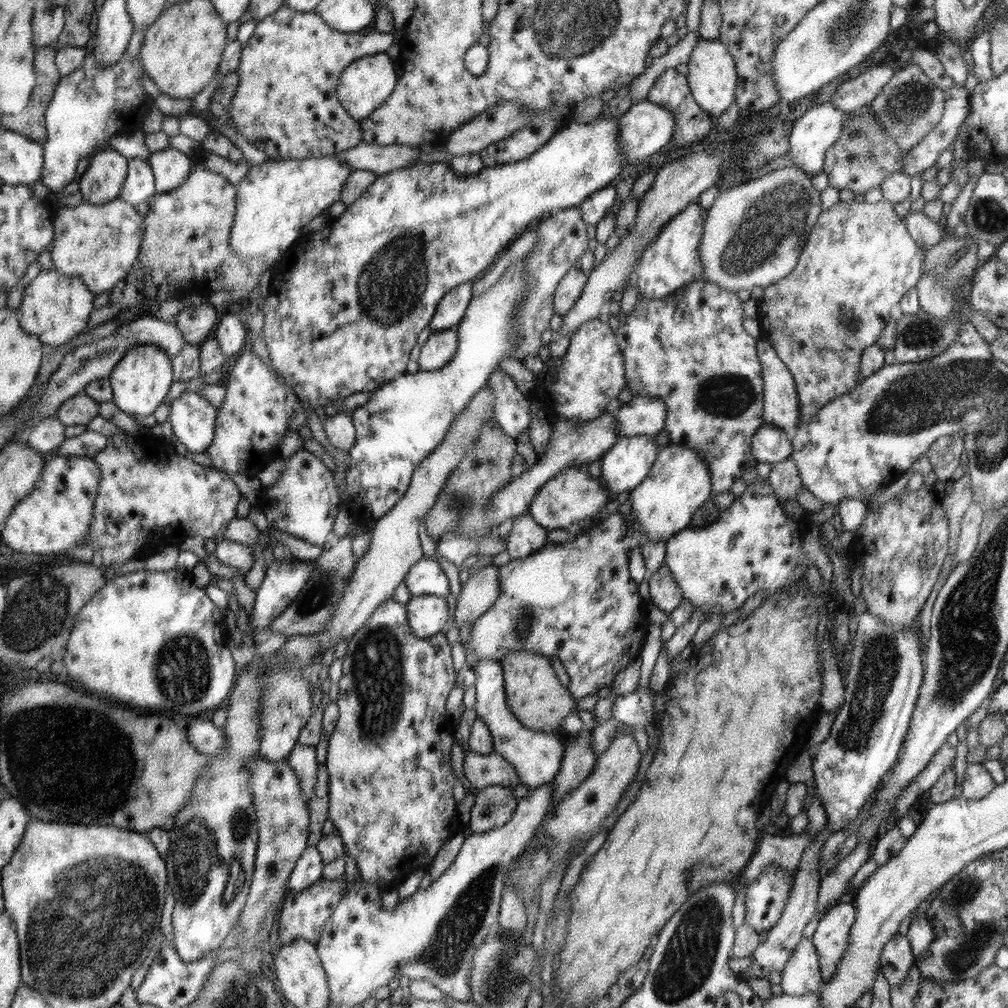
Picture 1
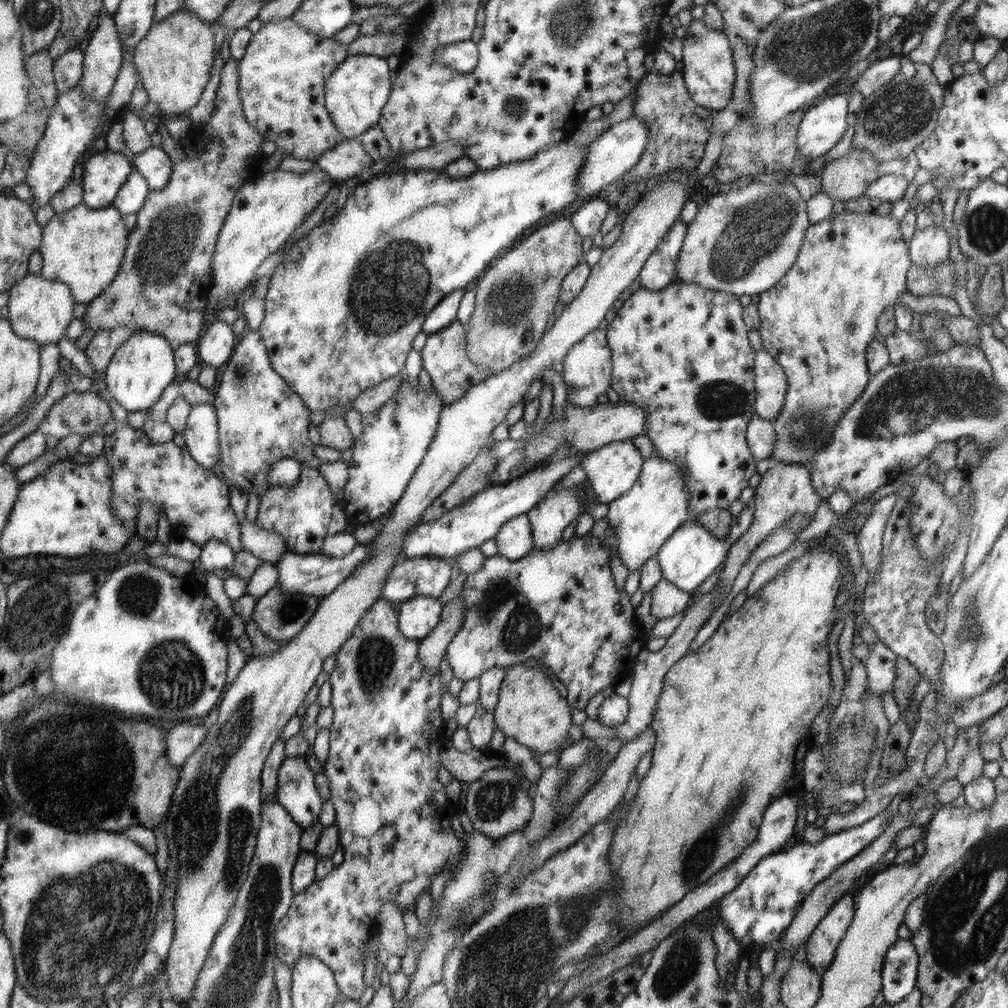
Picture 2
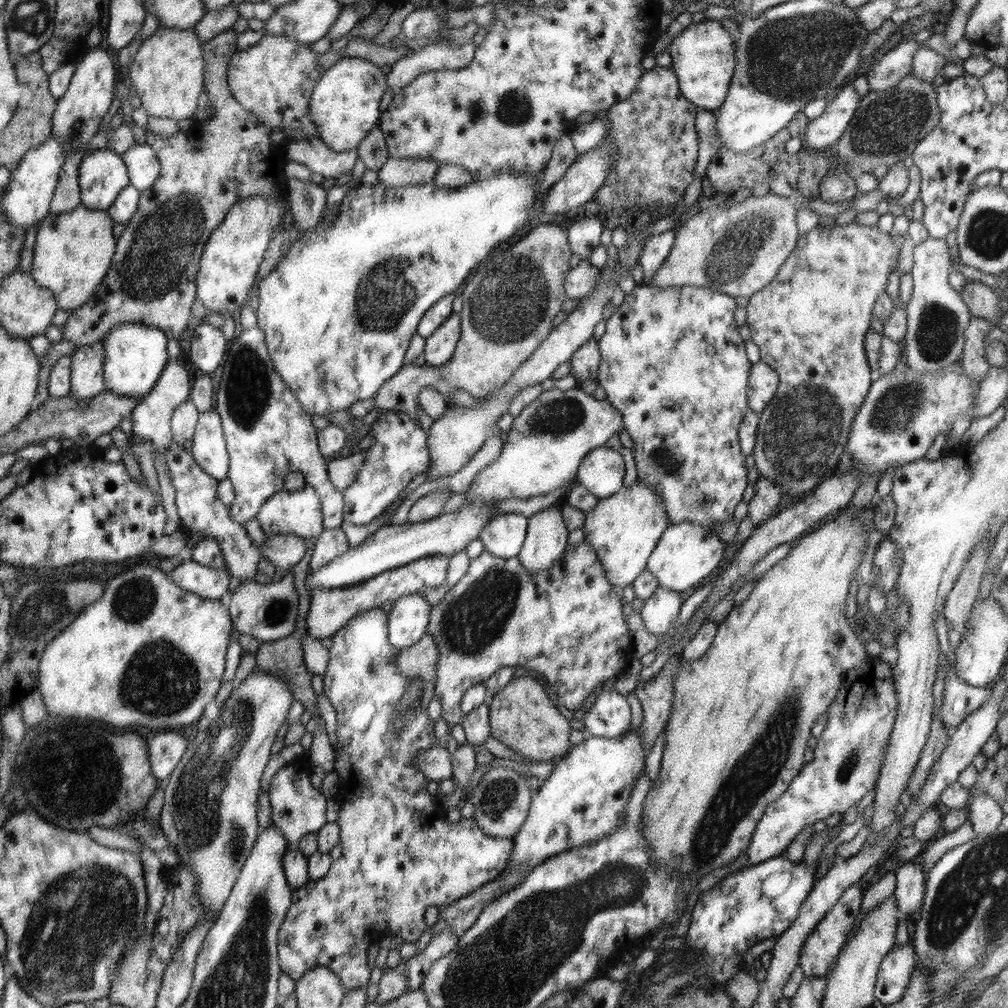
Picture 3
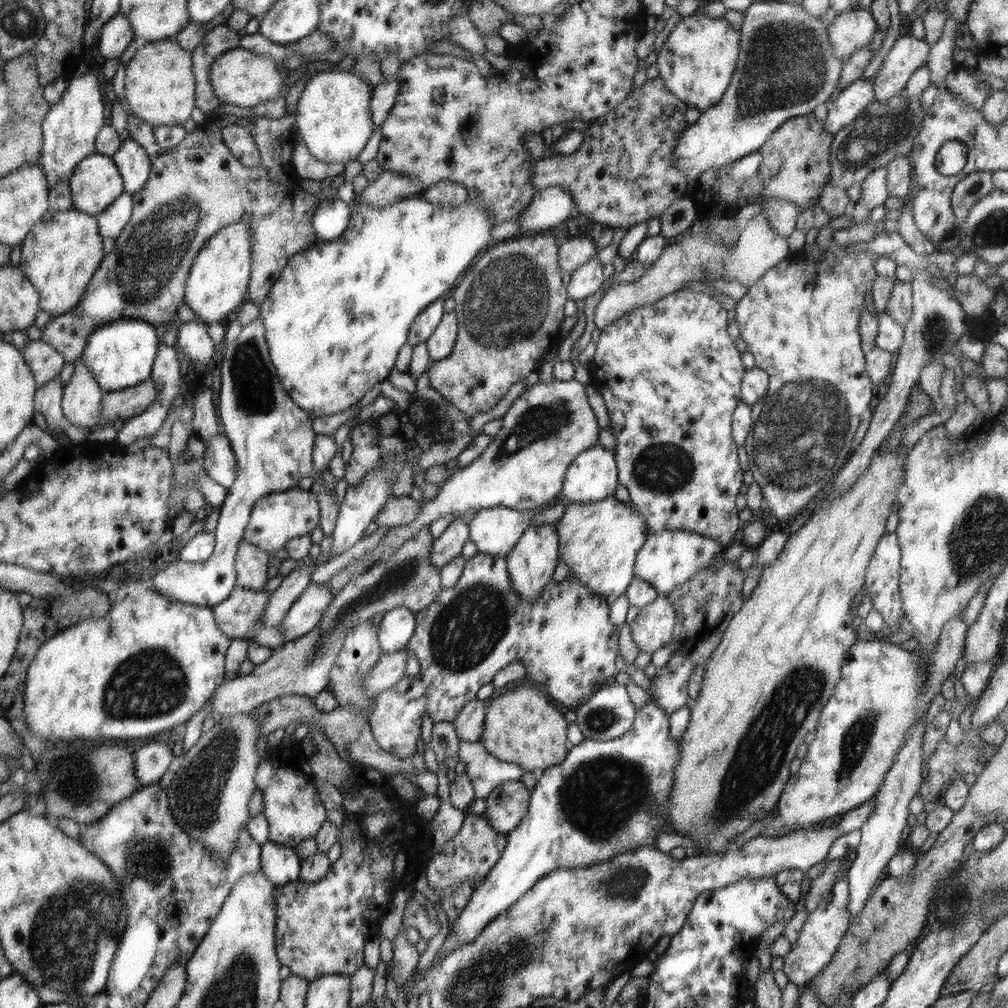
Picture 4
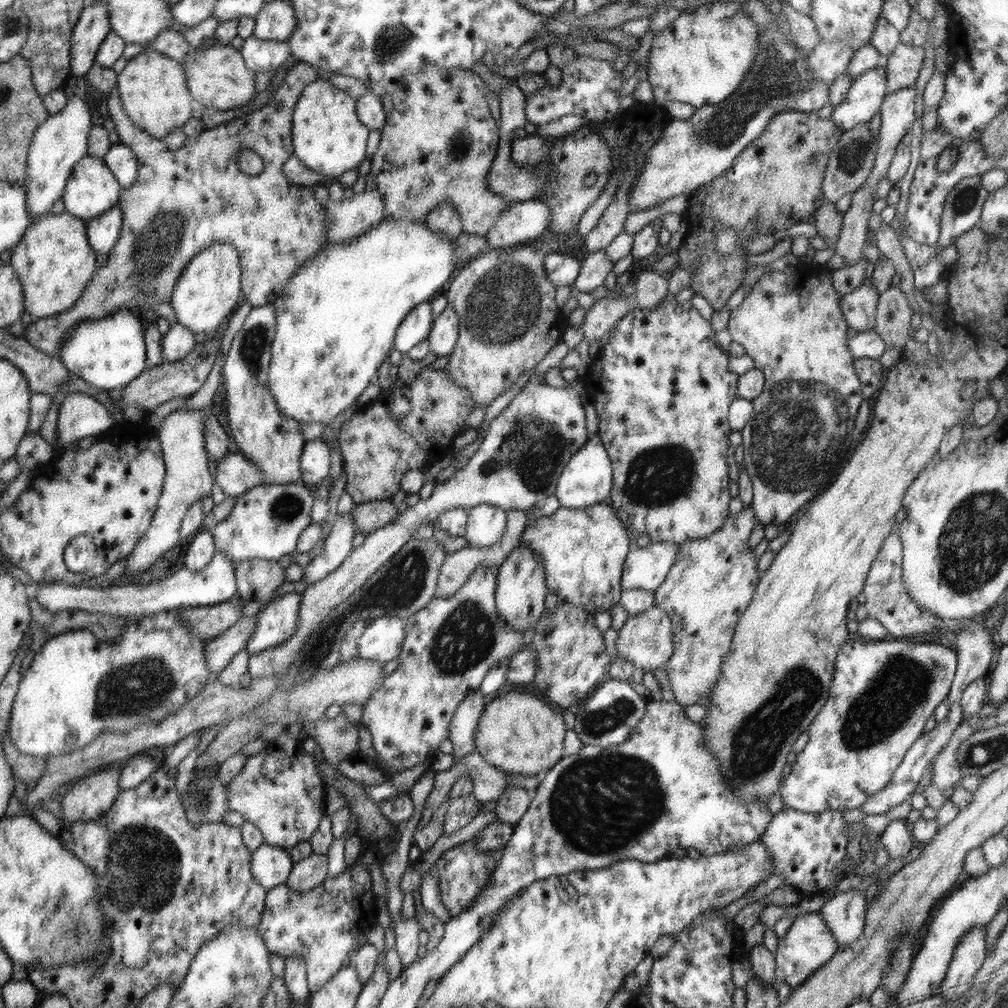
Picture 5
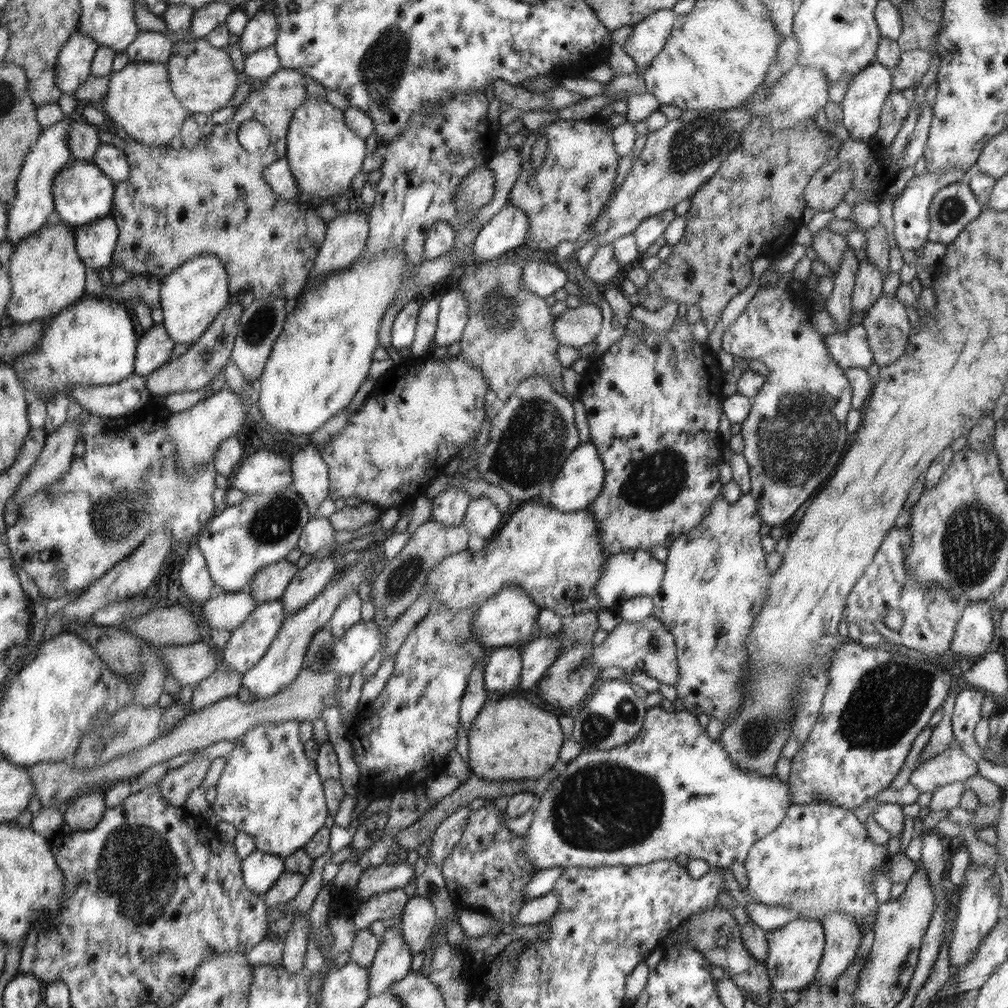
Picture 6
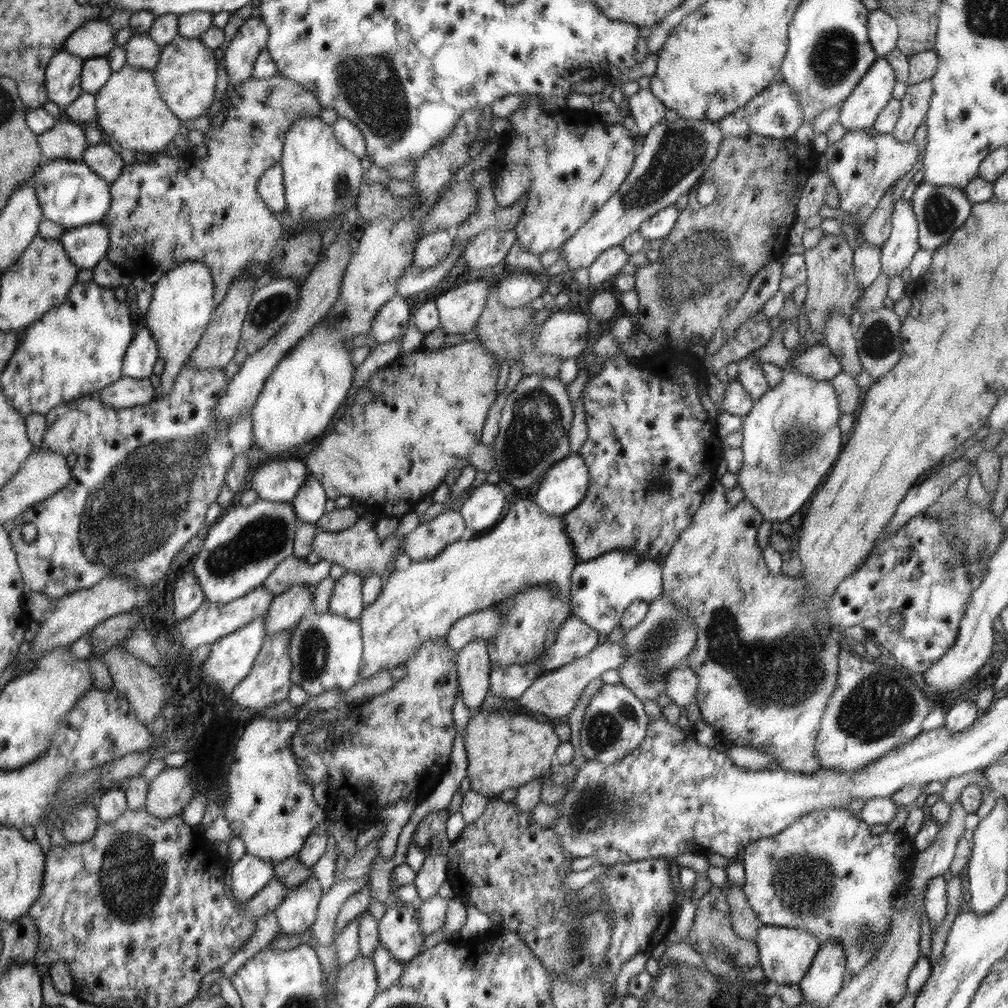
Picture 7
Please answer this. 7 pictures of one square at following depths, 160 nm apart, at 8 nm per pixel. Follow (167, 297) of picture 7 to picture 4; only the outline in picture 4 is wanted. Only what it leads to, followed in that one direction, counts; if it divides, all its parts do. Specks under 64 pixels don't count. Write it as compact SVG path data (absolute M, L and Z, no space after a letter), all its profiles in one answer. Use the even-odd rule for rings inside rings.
M244 223L232 224L218 231L199 252L187 278L183 302L208 326L242 306L248 278L251 278L251 254L251 228Z

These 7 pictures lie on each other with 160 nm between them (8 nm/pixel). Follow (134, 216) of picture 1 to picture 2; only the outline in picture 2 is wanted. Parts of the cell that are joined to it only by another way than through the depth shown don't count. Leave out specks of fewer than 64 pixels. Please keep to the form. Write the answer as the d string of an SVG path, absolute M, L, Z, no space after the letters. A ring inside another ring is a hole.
M84 203L70 210L55 212L43 230L43 243L39 246L42 259L41 275L46 280L57 280L67 284L76 304L91 303L110 286L126 258L127 240L130 238L131 230L124 225L122 215L119 209L113 206L93 209Z

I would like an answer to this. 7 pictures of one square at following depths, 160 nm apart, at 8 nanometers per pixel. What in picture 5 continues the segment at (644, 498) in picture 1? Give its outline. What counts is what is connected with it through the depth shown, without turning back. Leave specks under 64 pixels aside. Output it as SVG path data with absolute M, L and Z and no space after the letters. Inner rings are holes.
M610 501L582 509L560 507L552 515L540 514L530 517L525 531L518 539L518 546L529 546L544 565L544 578L547 590L554 590L559 602L569 602L572 606L586 608L591 614L609 610L619 602L622 587L620 586L624 562L631 550L631 541L626 527L620 522Z

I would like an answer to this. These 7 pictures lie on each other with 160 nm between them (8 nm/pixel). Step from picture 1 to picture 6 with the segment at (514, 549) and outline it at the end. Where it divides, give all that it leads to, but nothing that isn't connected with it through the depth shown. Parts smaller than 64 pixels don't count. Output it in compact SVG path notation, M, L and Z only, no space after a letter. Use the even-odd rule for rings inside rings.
M480 497L471 500L462 524L469 530L470 534L479 534L482 538L488 539L494 537L503 526L500 520L502 520L502 511L499 506L494 504L494 502L490 502L488 498Z

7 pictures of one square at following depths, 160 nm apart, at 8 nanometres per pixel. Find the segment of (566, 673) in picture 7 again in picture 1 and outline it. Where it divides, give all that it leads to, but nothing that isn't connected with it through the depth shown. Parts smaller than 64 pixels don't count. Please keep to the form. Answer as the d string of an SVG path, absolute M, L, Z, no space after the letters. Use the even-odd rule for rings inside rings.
M666 564L662 565L656 573L648 576L648 584L650 600L662 610L662 612L671 613L676 610L685 599L682 589L672 578L672 573L670 573L670 569L666 567Z

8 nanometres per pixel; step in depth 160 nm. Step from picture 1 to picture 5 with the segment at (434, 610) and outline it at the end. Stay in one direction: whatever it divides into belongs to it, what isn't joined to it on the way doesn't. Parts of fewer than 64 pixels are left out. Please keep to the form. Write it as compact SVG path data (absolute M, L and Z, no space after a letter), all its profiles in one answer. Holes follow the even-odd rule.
M380 616L368 621L367 628L359 636L357 656L385 664L394 660L405 641L406 619L397 616Z

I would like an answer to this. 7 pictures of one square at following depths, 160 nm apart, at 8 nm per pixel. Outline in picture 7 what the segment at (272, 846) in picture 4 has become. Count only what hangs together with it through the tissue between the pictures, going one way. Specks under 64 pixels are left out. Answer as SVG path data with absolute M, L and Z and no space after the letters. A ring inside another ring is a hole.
M248 853L233 863L229 870L233 897L238 901L251 900L273 879L273 865L272 862L264 862Z

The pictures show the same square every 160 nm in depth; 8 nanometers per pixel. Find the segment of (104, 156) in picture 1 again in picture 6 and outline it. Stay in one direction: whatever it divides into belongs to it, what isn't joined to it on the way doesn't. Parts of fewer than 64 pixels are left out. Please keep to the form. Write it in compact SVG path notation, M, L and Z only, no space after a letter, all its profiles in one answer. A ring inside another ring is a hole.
M73 159L55 176L55 210L62 222L70 226L86 226L108 218L114 206L115 181L91 161Z

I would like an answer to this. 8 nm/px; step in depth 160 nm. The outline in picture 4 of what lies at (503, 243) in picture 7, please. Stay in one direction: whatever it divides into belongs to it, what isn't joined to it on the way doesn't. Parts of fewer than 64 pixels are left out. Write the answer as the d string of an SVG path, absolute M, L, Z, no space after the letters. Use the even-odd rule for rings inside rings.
M552 186L536 192L526 210L521 212L517 238L560 226L576 211L571 192Z

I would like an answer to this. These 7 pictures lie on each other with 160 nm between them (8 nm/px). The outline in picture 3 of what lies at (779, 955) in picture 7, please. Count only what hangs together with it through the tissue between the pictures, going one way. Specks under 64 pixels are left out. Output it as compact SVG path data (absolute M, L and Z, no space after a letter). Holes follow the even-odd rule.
M852 883L836 901L836 904L830 908L830 912L816 924L816 928L810 932L810 936L806 938L804 946L802 946L802 954L800 954L800 968L804 971L806 977L822 977L827 976L831 970L836 958L840 955L840 951L844 947L849 932L852 930L853 923L858 920L862 906L863 894L858 883Z

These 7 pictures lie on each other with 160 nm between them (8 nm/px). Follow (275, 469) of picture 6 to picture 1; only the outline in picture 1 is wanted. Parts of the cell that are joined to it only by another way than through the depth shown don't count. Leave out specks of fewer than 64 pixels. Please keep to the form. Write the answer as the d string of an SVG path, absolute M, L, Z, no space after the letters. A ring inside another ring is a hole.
M197 389L184 391L174 399L167 418L173 438L184 444L189 453L206 453L214 443L218 408L202 397Z

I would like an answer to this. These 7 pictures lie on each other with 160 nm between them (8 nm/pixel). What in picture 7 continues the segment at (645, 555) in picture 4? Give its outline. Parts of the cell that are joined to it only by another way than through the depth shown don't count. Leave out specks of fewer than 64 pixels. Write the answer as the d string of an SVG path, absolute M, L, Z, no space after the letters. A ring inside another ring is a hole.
M612 551L587 562L582 561L571 574L571 612L598 634L608 634L620 626L623 612L634 601L642 600L649 603L663 594L662 575L662 566L658 561L652 561L629 551Z

